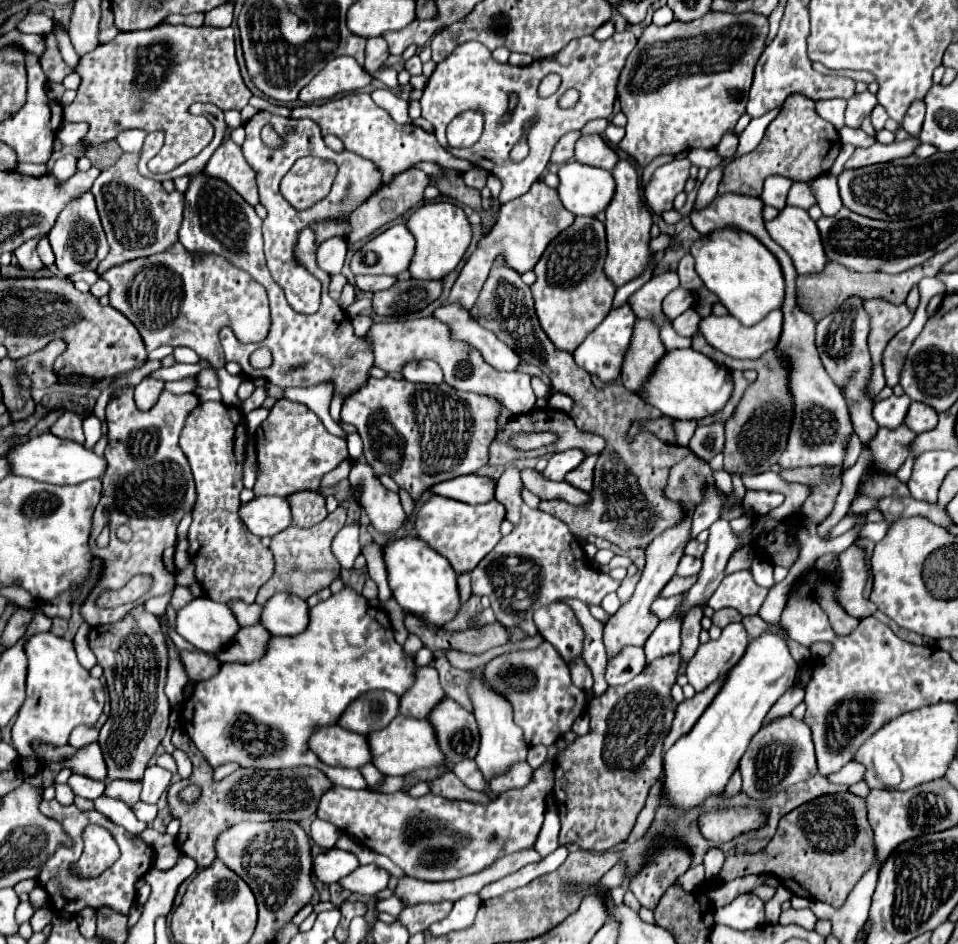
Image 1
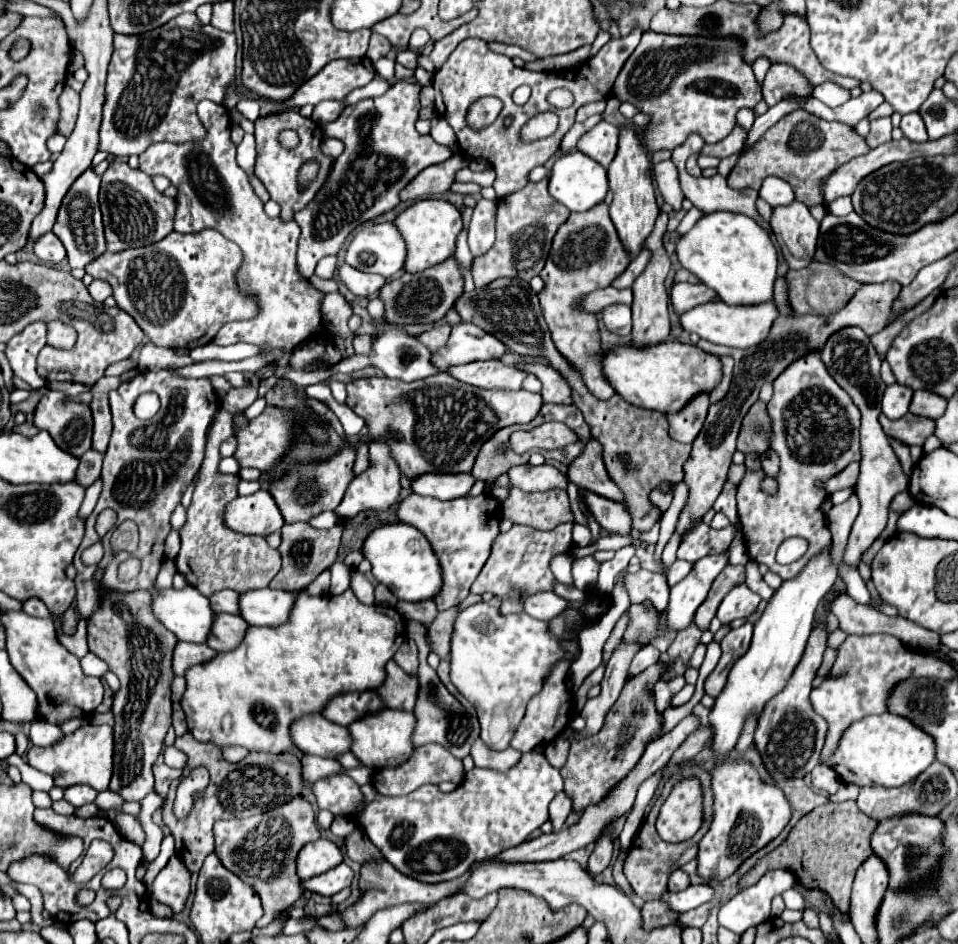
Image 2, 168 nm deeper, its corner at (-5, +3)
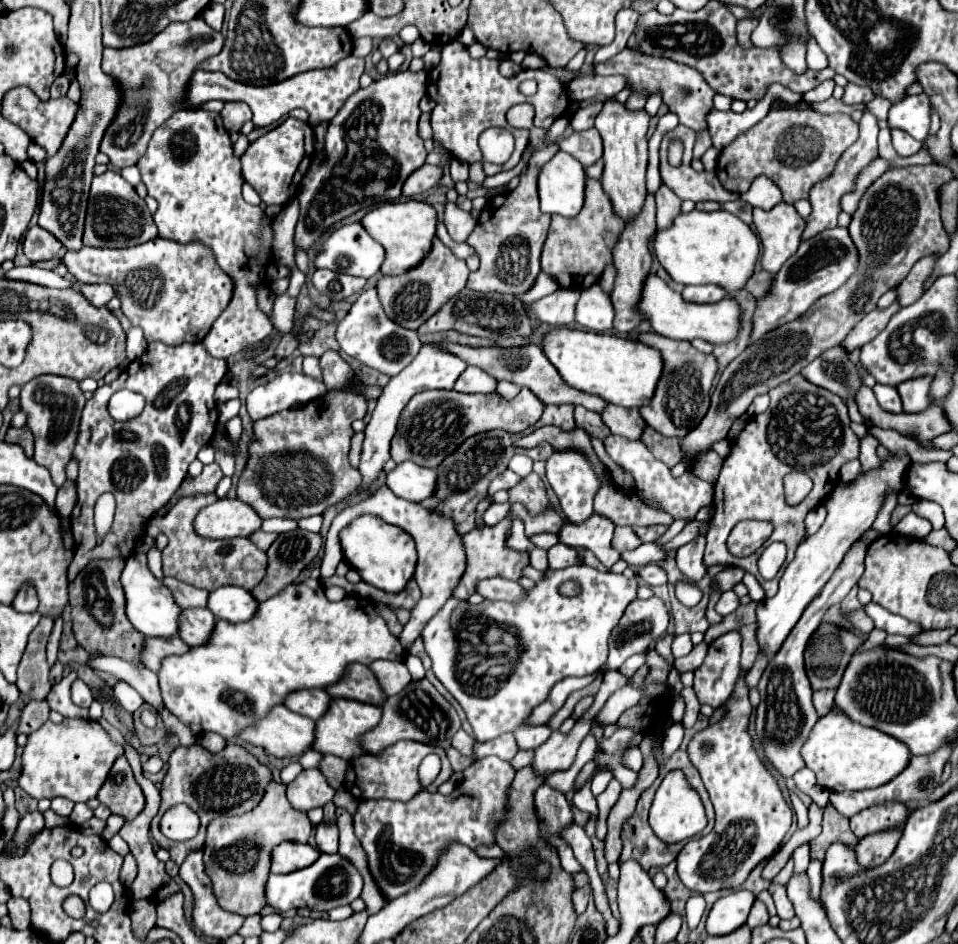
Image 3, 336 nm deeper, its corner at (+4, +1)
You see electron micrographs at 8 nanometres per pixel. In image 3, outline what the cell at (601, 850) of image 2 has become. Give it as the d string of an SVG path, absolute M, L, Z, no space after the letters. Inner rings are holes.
M586 885L586 887L580 887L580 889L576 889L574 893L572 893L572 905L574 905L574 911L576 911L576 915L582 915L584 913L584 909L586 909L586 905L588 905L588 895L590 895L590 885Z

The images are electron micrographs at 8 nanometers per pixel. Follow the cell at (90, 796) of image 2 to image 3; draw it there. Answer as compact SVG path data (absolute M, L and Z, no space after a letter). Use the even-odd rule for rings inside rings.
M56 797L56 799L52 799L52 811L54 813L58 813L58 815L62 815L62 817L68 817L70 813L72 813L72 807L74 807L74 803L68 803L68 799L60 799L60 797Z

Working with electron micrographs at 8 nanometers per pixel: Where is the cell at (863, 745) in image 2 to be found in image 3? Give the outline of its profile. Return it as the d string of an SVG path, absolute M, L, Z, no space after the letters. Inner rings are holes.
M834 711L816 721L800 753L806 767L816 773L818 785L828 791L862 791L880 787L900 775L910 763L910 751L898 739L872 727L852 723L846 715Z

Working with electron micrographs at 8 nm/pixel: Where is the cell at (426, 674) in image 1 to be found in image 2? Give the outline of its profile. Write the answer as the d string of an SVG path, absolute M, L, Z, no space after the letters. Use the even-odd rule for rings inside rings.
M395 661L387 663L387 679L385 685L377 689L381 697L385 697L385 705L391 709L413 711L419 695L419 677L405 673Z

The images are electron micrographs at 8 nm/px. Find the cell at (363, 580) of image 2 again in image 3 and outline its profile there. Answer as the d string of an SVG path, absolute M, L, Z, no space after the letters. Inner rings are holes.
M386 485L378 487L374 493L370 493L366 499L362 499L356 505L350 505L346 509L342 509L336 519L332 521L332 527L328 531L326 543L324 543L324 557L322 557L322 579L330 579L336 571L336 565L342 561L342 551L340 551L340 543L338 543L338 533L344 529L344 525L348 525L352 519L360 517L360 515L376 515L380 519L384 519L390 525L396 525L400 529L404 529L406 533L412 535L412 539L416 541L416 549L418 549L418 565L416 565L416 573L414 579L420 587L420 599L414 605L414 609L410 611L410 621L404 625L404 631L400 635L400 643L402 647L406 647L408 643L412 643L416 637L420 637L420 627L424 627L424 623L448 601L448 597L452 597L452 587L456 587L460 575L464 573L466 567L466 555L464 555L464 545L460 543L462 535L456 533L454 525L450 519L444 519L436 513L430 513L428 509L420 507L418 503L406 501L396 497Z

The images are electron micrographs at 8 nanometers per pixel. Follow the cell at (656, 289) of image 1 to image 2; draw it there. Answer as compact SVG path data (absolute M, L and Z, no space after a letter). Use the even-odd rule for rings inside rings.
M615 287L599 289L599 291L589 293L589 297L585 297L579 307L585 311L591 311L591 313L599 313L603 307L613 305L613 303L631 305L633 303L633 291L631 289L615 289Z

